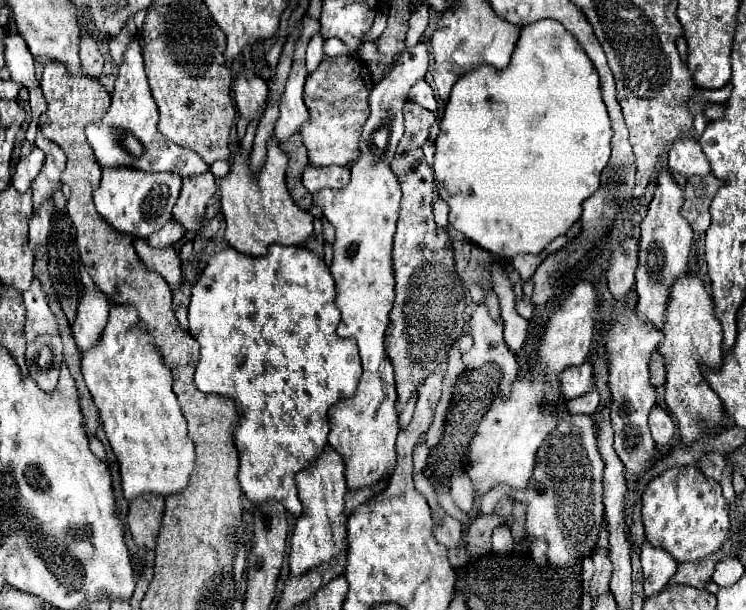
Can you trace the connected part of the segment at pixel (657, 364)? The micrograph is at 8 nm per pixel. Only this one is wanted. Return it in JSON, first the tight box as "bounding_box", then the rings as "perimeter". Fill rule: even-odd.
{"bounding_box":[650,352,666,388],"perimeter":[[[654,352],[654,356],[652,356],[650,374],[652,374],[652,384],[654,384],[656,388],[660,388],[660,386],[666,382],[666,364],[664,364],[662,354],[658,354],[658,352]]]}

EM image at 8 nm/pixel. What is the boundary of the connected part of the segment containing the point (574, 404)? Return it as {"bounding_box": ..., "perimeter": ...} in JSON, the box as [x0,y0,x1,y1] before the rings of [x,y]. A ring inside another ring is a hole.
{"bounding_box":[566,388,598,414],"perimeter":[[[592,388],[590,392],[574,398],[574,400],[568,400],[566,408],[572,412],[572,414],[594,414],[596,408],[598,408],[598,390]]]}

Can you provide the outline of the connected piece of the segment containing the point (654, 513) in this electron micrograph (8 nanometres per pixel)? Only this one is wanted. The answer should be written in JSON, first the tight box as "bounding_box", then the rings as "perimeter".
{"bounding_box":[642,466,730,562],"perimeter":[[[696,466],[670,468],[656,476],[642,494],[642,522],[646,540],[666,550],[676,562],[700,562],[718,552],[730,532],[728,504],[714,478],[704,476]]]}

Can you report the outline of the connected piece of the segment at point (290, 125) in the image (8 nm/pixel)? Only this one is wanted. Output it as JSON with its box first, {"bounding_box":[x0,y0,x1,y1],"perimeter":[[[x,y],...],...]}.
{"bounding_box":[274,16,318,142],"perimeter":[[[306,16],[302,36],[296,44],[292,72],[288,76],[286,90],[284,90],[282,100],[280,100],[280,118],[278,118],[276,130],[274,130],[274,136],[276,136],[278,142],[284,142],[290,136],[298,134],[302,130],[302,124],[308,120],[308,108],[306,108],[304,98],[302,98],[304,82],[306,82],[306,76],[308,76],[308,70],[306,70],[306,64],[304,64],[304,52],[306,52],[308,40],[316,32],[318,32],[318,20],[312,20],[312,18]]]}

